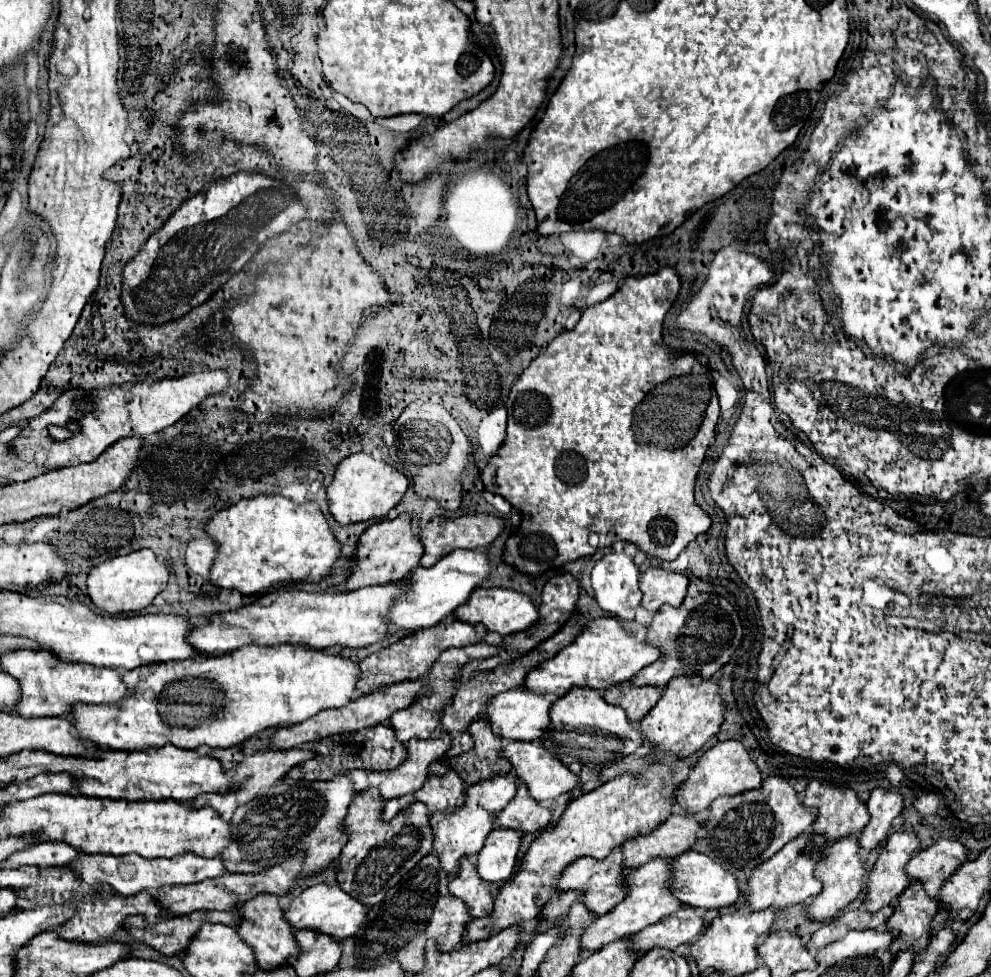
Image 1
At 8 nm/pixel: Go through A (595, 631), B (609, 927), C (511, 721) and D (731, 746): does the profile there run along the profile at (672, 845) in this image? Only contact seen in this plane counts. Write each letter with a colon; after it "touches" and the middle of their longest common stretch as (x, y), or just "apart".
A: apart
B: touches (649, 861)
C: apart
D: touches (694, 813)

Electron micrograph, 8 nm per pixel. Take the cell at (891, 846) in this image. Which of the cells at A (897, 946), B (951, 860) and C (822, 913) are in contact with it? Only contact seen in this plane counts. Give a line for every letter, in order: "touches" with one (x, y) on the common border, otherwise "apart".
A: touches (900, 893)
B: touches (907, 863)
C: touches (866, 878)

